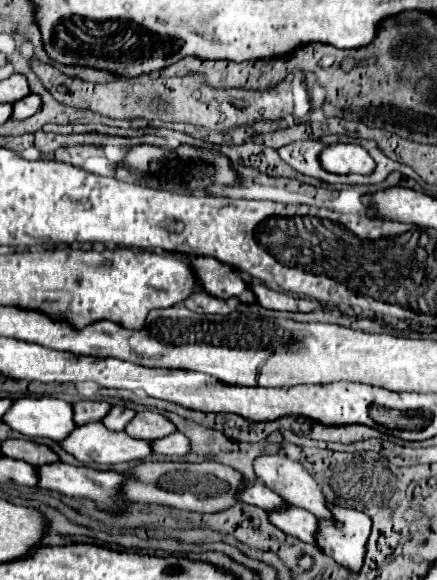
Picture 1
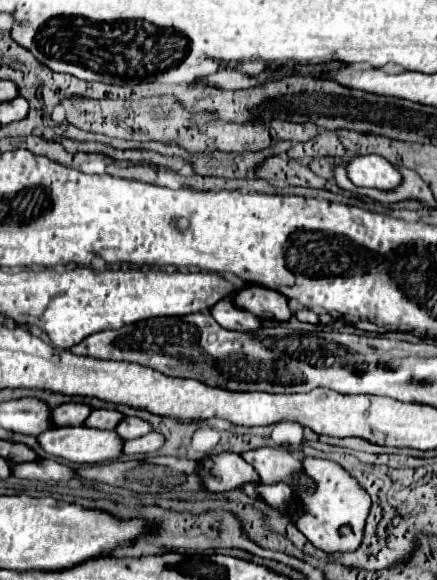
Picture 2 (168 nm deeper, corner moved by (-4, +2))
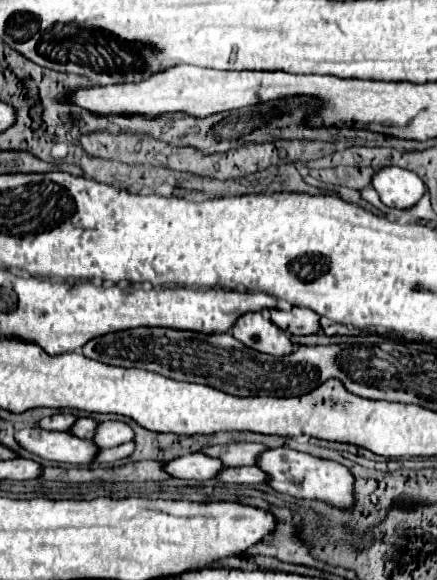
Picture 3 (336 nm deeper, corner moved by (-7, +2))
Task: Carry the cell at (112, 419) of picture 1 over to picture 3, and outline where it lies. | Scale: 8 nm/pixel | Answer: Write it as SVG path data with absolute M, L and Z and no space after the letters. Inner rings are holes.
M79 418L73 426L71 426L71 434L77 434L77 438L83 438L83 440L91 440L93 434L95 434L95 420L91 418Z

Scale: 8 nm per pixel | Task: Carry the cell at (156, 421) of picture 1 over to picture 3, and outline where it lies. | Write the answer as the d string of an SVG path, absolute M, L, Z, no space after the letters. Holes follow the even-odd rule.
M107 420L97 424L93 442L99 448L113 448L119 444L125 444L133 438L133 430L125 424L125 422L117 422L117 420Z

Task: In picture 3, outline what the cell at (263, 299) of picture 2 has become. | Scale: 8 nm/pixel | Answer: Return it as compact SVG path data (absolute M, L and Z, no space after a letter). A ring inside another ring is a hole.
M291 308L291 310L271 310L271 322L275 322L281 330L295 336L309 336L321 330L321 318L307 308Z

